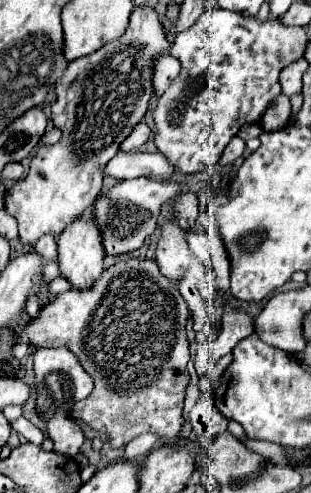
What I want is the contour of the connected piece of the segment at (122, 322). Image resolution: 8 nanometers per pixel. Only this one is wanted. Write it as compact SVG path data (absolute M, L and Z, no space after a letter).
M130 258L130 260L122 260L122 262L116 262L114 266L110 266L108 270L102 272L102 276L94 282L94 286L90 290L68 290L64 294L60 294L54 302L50 302L44 310L40 310L38 318L32 320L26 328L22 328L18 334L16 334L16 342L26 342L26 344L34 344L38 348L68 348L82 364L82 368L92 376L94 380L94 390L88 398L76 402L72 406L72 416L76 420L84 420L86 424L90 424L92 428L96 430L104 430L108 436L110 436L110 444L112 448L122 448L126 446L130 440L134 440L138 434L144 434L144 432L154 432L162 438L166 438L166 444L174 444L178 440L178 432L182 428L182 404L184 404L184 396L186 396L186 386L188 386L188 372L186 372L186 364L190 360L190 352L188 352L188 338L186 338L186 322L190 318L190 310L188 310L188 304L186 300L182 298L182 294L178 292L178 284L166 276L160 274L158 266L154 260L138 260L138 258Z

